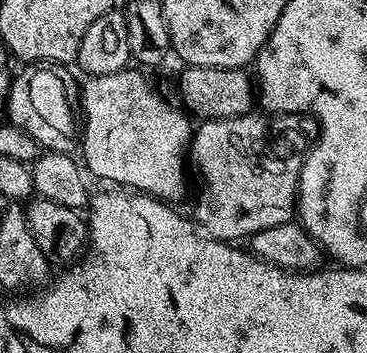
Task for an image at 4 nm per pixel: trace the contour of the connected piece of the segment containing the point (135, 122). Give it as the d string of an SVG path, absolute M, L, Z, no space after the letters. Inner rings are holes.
M126 69L84 80L86 83L79 91L79 107L83 112L83 138L79 151L85 154L83 167L90 176L106 179L109 185L120 185L162 201L177 201L173 199L185 195L185 163L187 167L187 152L195 127L189 124L190 116L180 106L172 107L144 74L148 75L141 69Z

